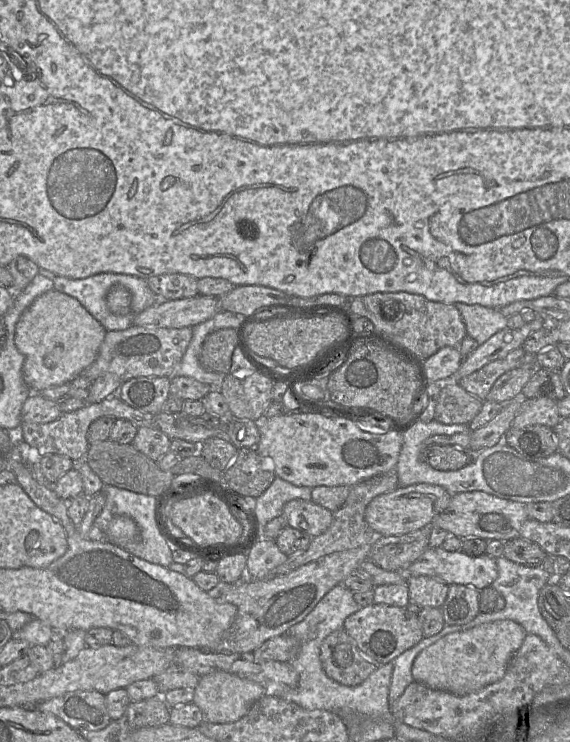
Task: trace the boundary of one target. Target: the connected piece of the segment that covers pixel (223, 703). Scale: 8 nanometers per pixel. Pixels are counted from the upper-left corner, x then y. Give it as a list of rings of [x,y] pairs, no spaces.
[[[216,671],[200,677],[194,688],[193,703],[202,711],[204,722],[224,724],[241,719],[263,696],[265,690],[260,684],[225,671]]]

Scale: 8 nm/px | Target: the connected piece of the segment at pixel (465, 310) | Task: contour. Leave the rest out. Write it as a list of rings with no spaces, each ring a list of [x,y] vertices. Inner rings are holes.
[[[460,302],[454,305],[462,316],[467,335],[475,339],[479,345],[507,327],[507,317],[497,309],[479,304],[468,305]]]

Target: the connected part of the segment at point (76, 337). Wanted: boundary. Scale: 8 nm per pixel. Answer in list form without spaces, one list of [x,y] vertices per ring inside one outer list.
[[[55,289],[37,297],[22,313],[15,329],[15,345],[24,355],[23,378],[32,393],[69,384],[98,356],[106,335],[104,327],[80,302]]]

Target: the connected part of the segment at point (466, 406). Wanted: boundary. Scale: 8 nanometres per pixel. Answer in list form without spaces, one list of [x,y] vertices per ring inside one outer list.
[[[453,378],[440,392],[434,419],[447,425],[469,425],[480,412],[482,404],[482,400],[466,391]]]

